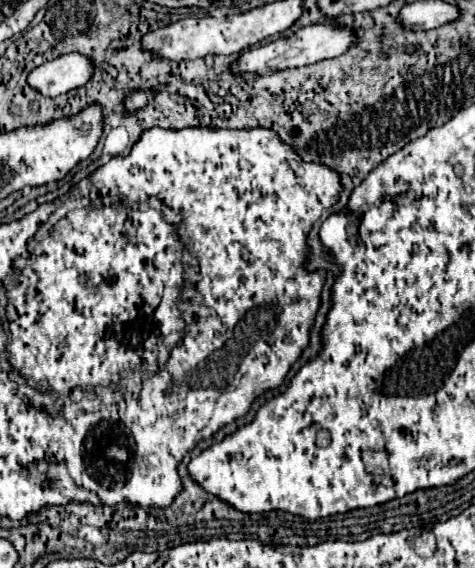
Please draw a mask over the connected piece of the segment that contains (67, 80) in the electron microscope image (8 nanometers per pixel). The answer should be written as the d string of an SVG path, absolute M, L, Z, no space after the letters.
M68 53L46 61L28 75L28 83L46 97L58 97L86 85L94 75L94 63L86 55Z

